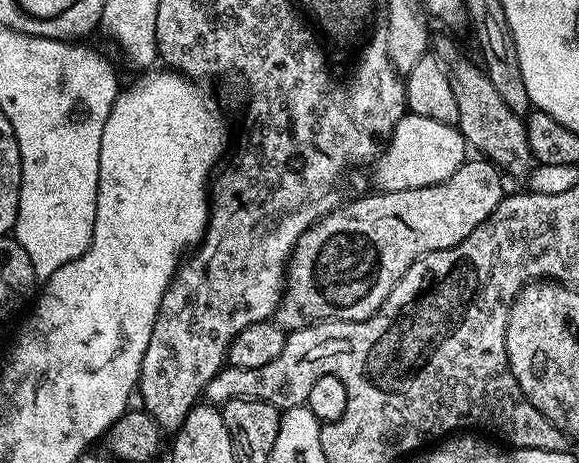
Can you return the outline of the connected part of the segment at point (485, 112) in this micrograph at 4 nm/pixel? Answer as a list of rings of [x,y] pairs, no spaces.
[[[441,39],[438,43],[436,40],[435,51],[442,60],[448,61],[451,89],[455,93],[455,102],[459,104],[459,121],[456,128],[464,137],[466,144],[472,150],[474,147],[477,150],[474,152],[478,156],[488,159],[506,176],[528,176],[535,160],[527,141],[525,119],[520,115],[511,113],[511,109],[507,109],[503,97],[499,97],[499,92],[495,90],[495,85],[491,85],[491,81],[485,75],[484,70],[476,62],[473,64],[464,59],[460,49],[451,40]]]

